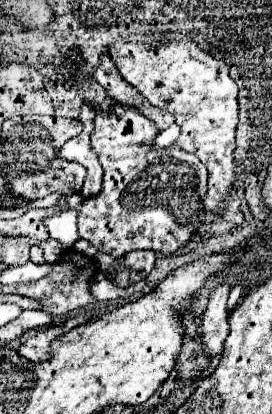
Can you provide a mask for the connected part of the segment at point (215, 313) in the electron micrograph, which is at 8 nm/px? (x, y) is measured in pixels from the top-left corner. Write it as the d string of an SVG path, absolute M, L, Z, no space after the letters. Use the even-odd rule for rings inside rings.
M220 283L210 293L210 301L202 317L200 335L202 335L204 355L208 359L220 357L220 353L224 351L224 341L228 337L228 313L226 313L228 293L230 293L230 287L226 283Z

